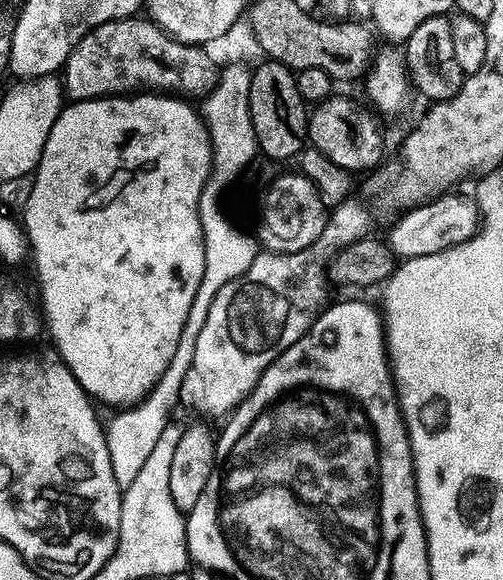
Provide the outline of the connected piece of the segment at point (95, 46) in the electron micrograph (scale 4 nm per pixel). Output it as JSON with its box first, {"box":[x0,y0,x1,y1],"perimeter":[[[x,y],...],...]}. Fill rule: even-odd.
{"box":[62,17,218,100],"perimeter":[[[129,17],[103,23],[90,33],[86,33],[82,41],[78,41],[78,45],[72,50],[62,68],[62,91],[69,100],[120,97],[137,89],[153,89],[158,93],[185,93],[193,97],[192,95],[200,94],[203,96],[215,87],[218,63],[204,52],[207,50],[203,46],[195,43],[179,43],[167,35],[161,27],[156,26],[151,18],[140,18]]]}

